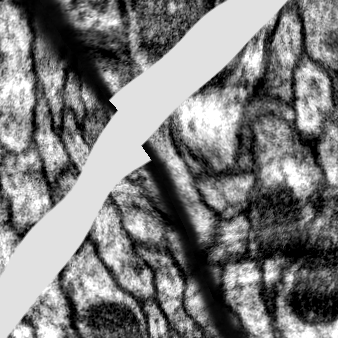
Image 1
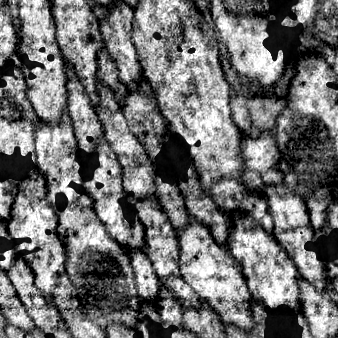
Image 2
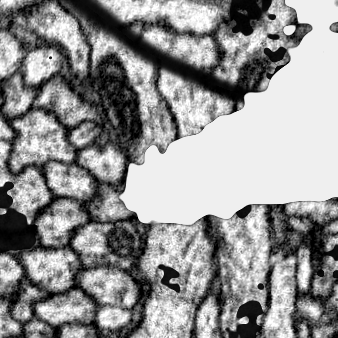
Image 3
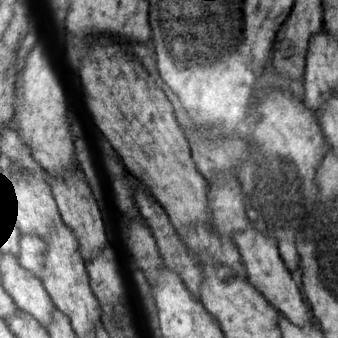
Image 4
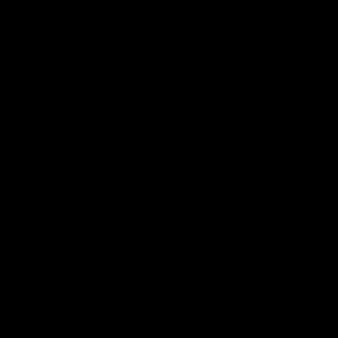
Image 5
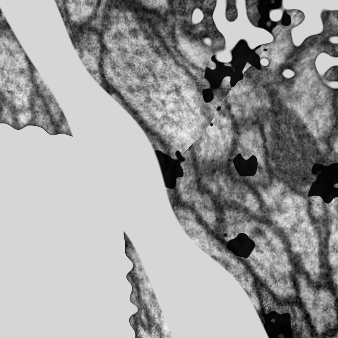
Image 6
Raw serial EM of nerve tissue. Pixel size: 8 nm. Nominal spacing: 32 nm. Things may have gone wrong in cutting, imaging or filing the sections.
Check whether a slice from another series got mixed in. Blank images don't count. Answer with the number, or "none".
3

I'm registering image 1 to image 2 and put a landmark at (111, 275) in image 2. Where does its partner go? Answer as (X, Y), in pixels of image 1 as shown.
(125, 326)

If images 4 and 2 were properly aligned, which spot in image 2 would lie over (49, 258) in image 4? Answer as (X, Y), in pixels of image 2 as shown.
(15, 199)

